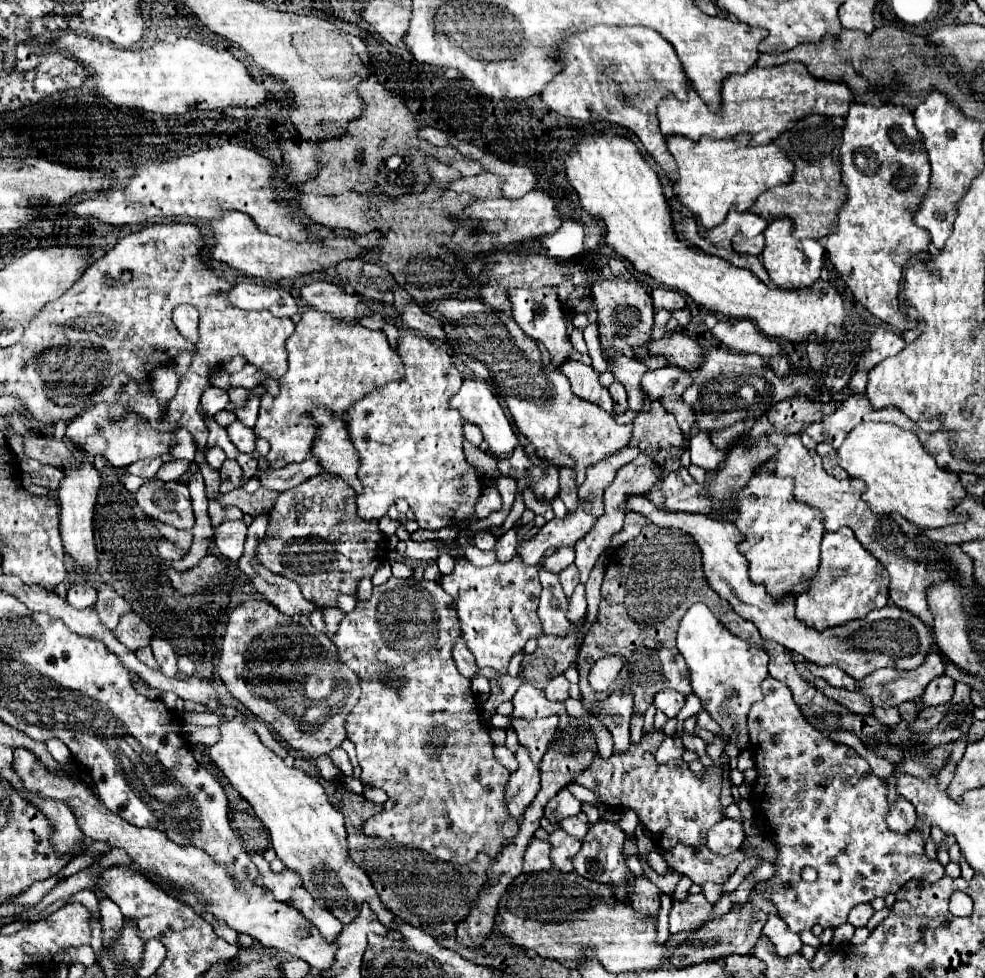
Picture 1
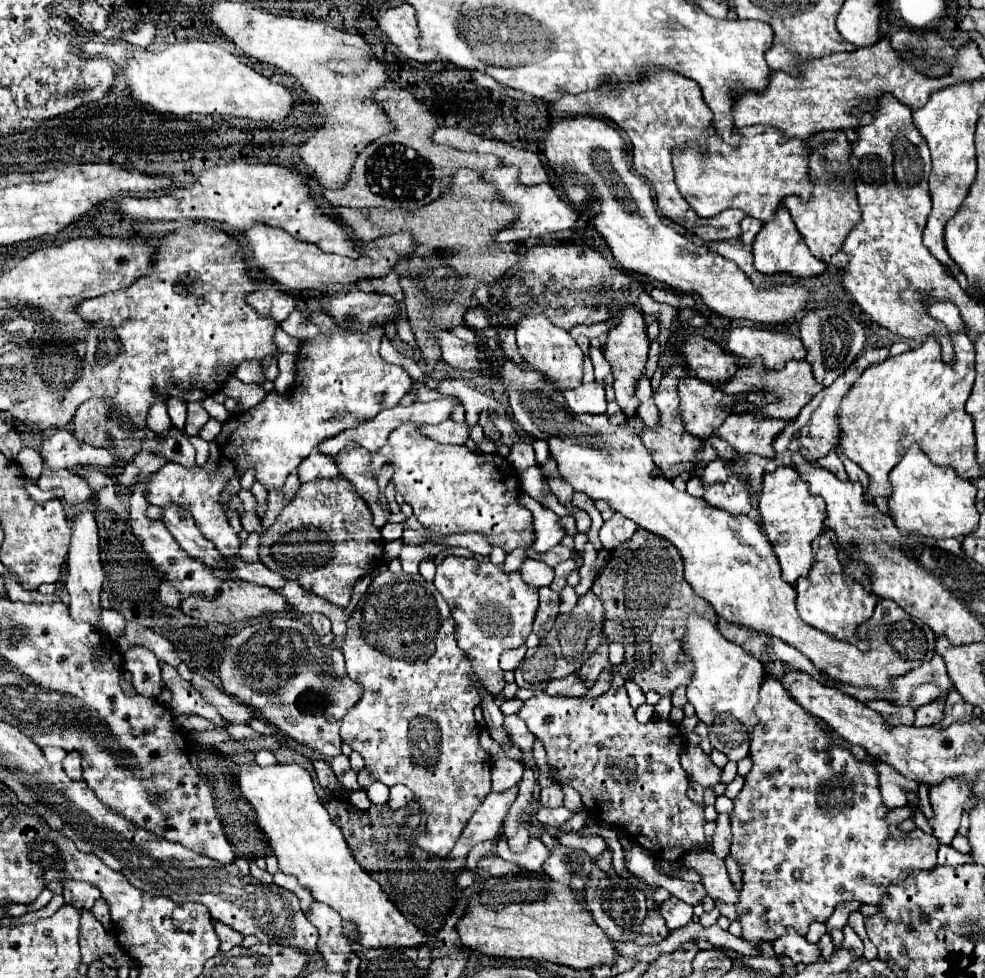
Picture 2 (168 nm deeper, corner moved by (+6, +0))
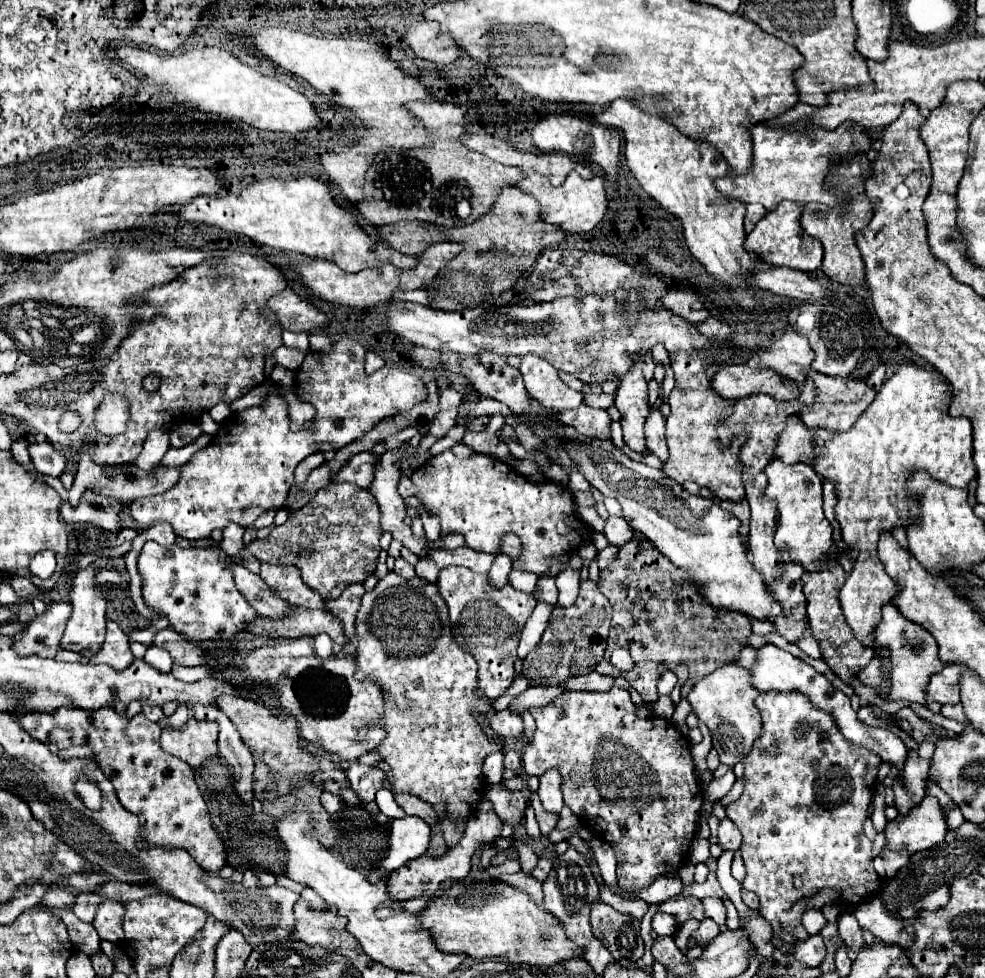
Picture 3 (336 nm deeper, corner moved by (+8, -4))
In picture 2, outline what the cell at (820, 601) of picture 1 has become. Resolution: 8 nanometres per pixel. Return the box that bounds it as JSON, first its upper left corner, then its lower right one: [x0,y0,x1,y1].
[795,532,875,650]

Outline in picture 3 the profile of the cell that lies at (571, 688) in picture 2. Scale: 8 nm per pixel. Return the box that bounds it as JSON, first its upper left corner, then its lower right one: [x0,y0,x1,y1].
[559,672,613,692]

